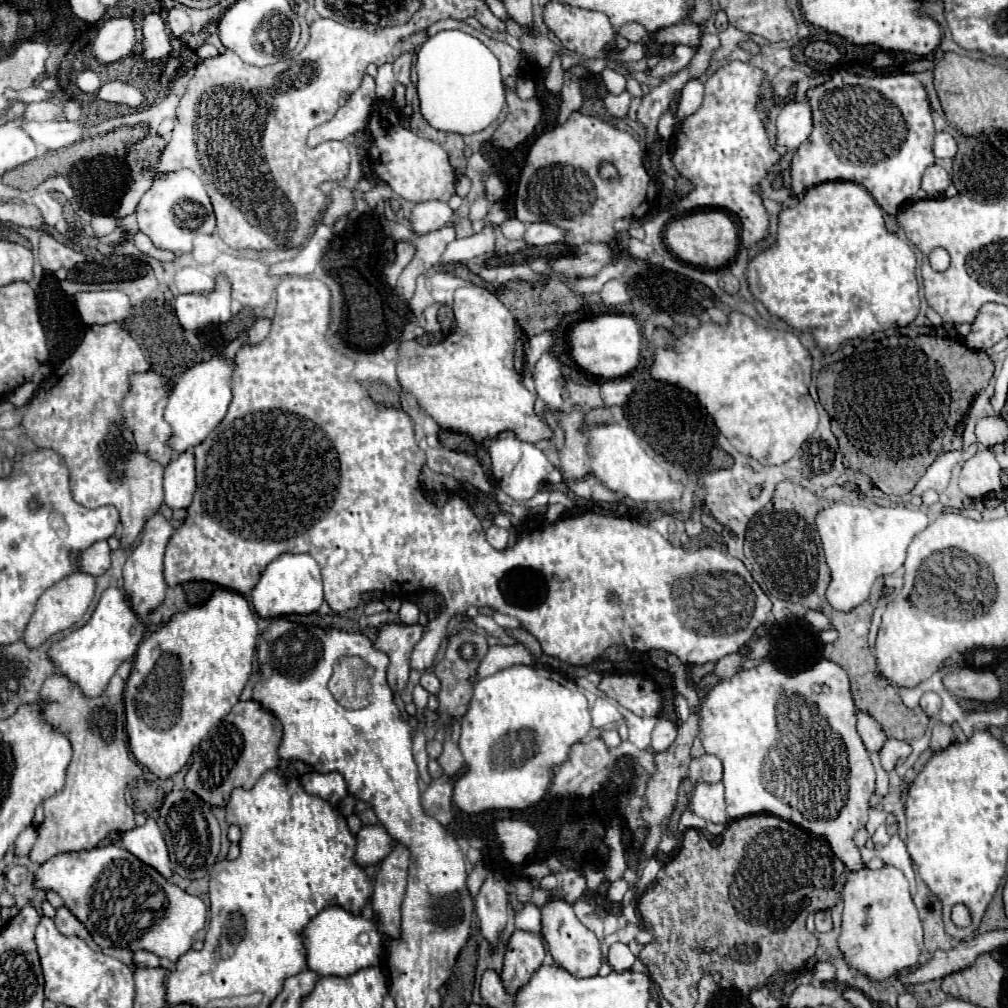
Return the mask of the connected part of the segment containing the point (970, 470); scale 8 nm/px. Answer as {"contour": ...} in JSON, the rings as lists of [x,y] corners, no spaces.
{"contour":[[[981,450],[963,464],[959,474],[959,488],[969,498],[983,498],[991,492],[1003,490],[1001,466],[991,450]]]}

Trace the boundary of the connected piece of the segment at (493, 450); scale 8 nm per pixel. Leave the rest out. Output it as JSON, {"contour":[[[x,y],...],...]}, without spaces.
{"contour":[[[511,430],[497,434],[497,438],[489,442],[489,454],[491,454],[491,472],[499,488],[515,500],[531,498],[541,488],[541,484],[547,480],[549,472],[553,470],[553,464],[547,460],[543,450],[539,450],[535,444],[519,440],[517,434]]]}

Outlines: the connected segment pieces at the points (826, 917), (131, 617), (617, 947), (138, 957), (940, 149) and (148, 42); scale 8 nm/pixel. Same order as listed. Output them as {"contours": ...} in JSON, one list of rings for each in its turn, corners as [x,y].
{"contours":[[[[819,910],[815,914],[815,928],[817,928],[817,932],[829,932],[833,928],[831,912],[829,910]]],[[[107,588],[101,594],[101,600],[91,616],[91,620],[61,638],[59,642],[53,642],[49,648],[51,660],[57,664],[59,672],[65,674],[71,682],[75,682],[87,696],[99,696],[117,666],[123,660],[133,660],[139,642],[145,636],[145,622],[143,618],[131,608],[129,594],[123,588]]],[[[613,944],[613,946],[609,948],[609,956],[607,956],[607,960],[609,960],[613,972],[623,974],[625,970],[629,970],[629,968],[633,966],[635,956],[633,956],[633,952],[629,950],[627,944]]],[[[135,952],[135,966],[143,966],[143,968],[159,968],[159,956],[151,954],[151,952]]],[[[949,132],[935,134],[933,154],[935,154],[935,158],[953,158],[957,154],[957,142],[955,142],[955,138]]],[[[149,14],[143,20],[143,56],[147,60],[159,60],[171,52],[171,42],[161,16]]]]}

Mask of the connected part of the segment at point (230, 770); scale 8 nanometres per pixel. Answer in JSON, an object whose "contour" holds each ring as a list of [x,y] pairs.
{"contour":[[[255,700],[237,702],[209,736],[201,742],[199,754],[185,776],[185,788],[195,792],[211,806],[225,806],[233,788],[251,788],[263,772],[279,764],[277,746],[281,742],[281,722]]]}

